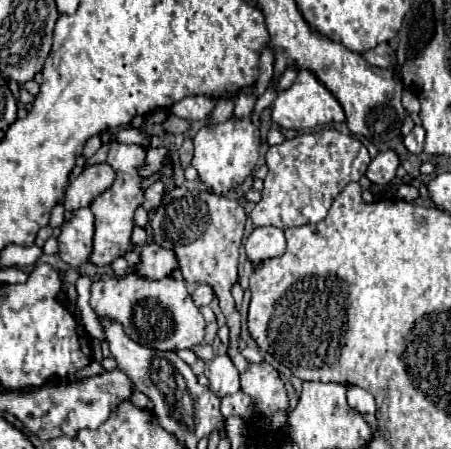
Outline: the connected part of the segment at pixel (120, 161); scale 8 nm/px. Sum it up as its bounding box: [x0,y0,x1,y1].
[90,142,146,266]

